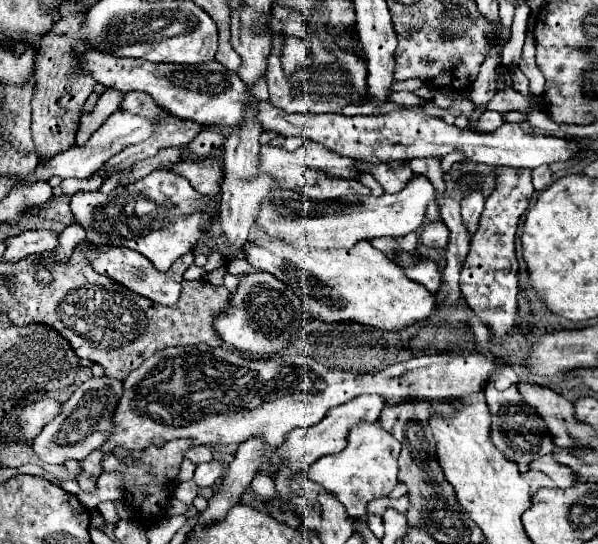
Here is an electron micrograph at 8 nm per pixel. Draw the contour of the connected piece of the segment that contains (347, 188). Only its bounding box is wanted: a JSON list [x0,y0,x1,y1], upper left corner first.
[300,172,370,200]

